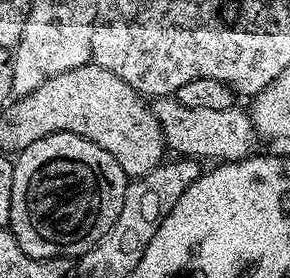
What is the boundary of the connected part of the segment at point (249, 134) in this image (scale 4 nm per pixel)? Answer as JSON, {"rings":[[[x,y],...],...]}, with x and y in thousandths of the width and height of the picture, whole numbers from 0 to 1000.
{"rings":[[[562,345],[524,363],[521,385],[548,453],[562,468],[562,496],[586,536],[597,532],[614,565],[662,568],[683,583],[786,583],[845,576],[876,558],[883,518],[893,518],[886,471],[855,399],[807,381],[783,396],[659,396],[631,381],[597,345]]]}

